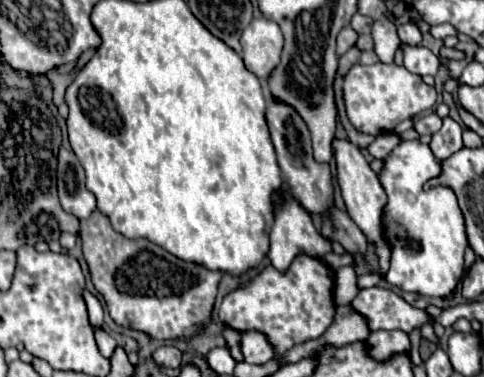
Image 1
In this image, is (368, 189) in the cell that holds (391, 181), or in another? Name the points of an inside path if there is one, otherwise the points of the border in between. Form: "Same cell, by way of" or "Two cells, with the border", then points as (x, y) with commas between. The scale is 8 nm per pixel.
Two cells, with the border (379, 173), (380, 184), (382, 184), (383, 191), (387, 196), (386, 205), (383, 205), (380, 223), (382, 225), (383, 241), (390, 249), (389, 266)

